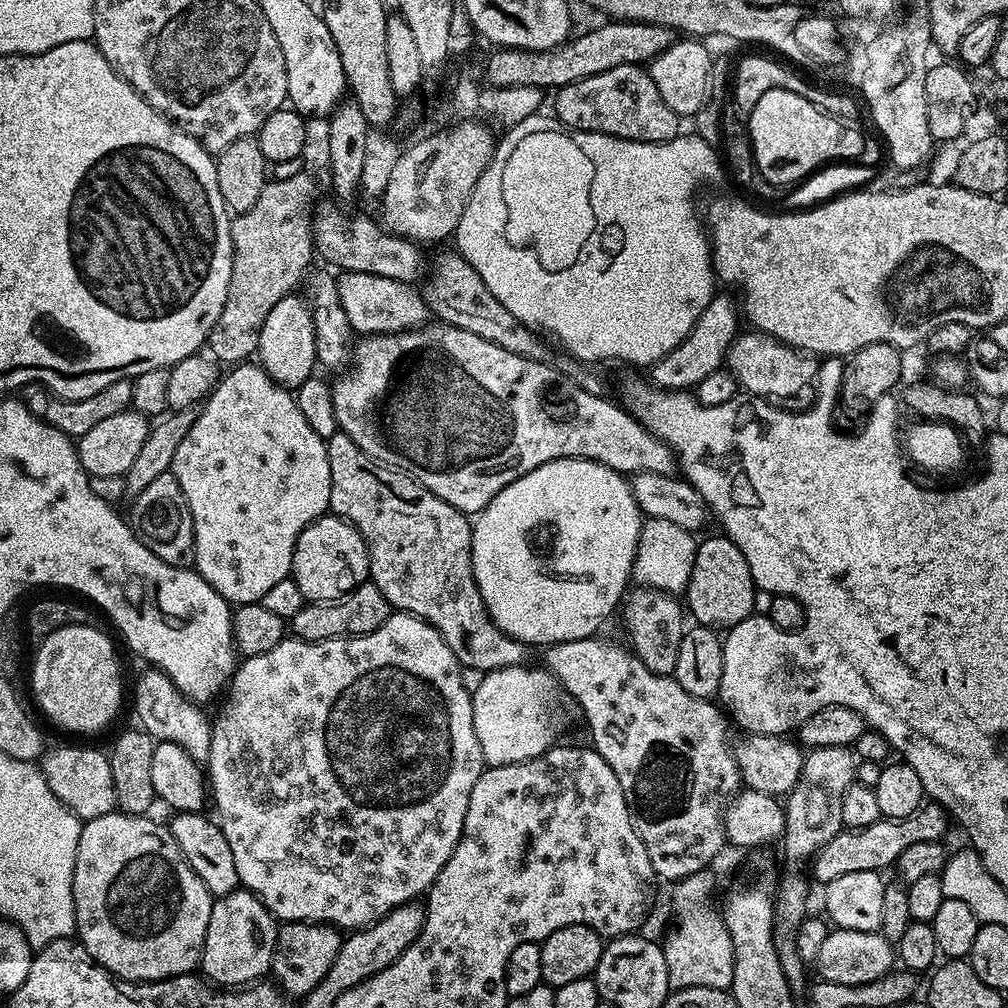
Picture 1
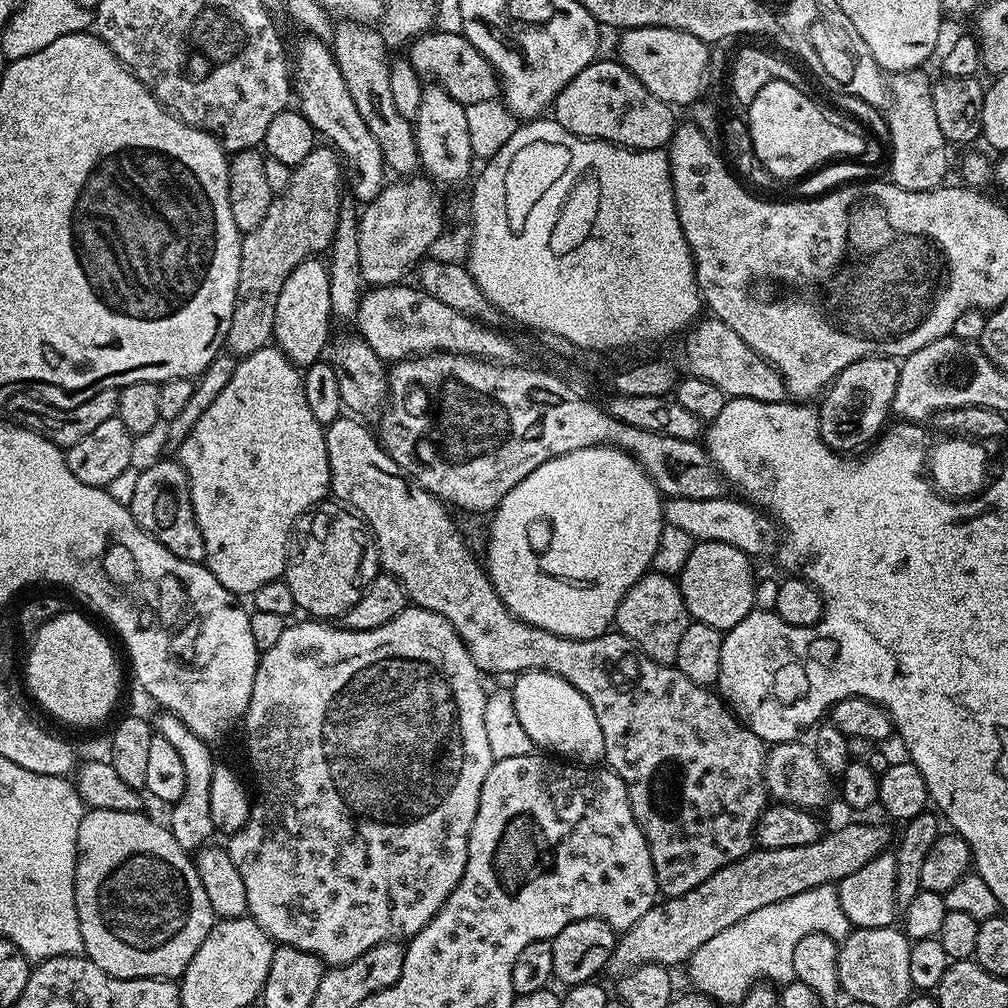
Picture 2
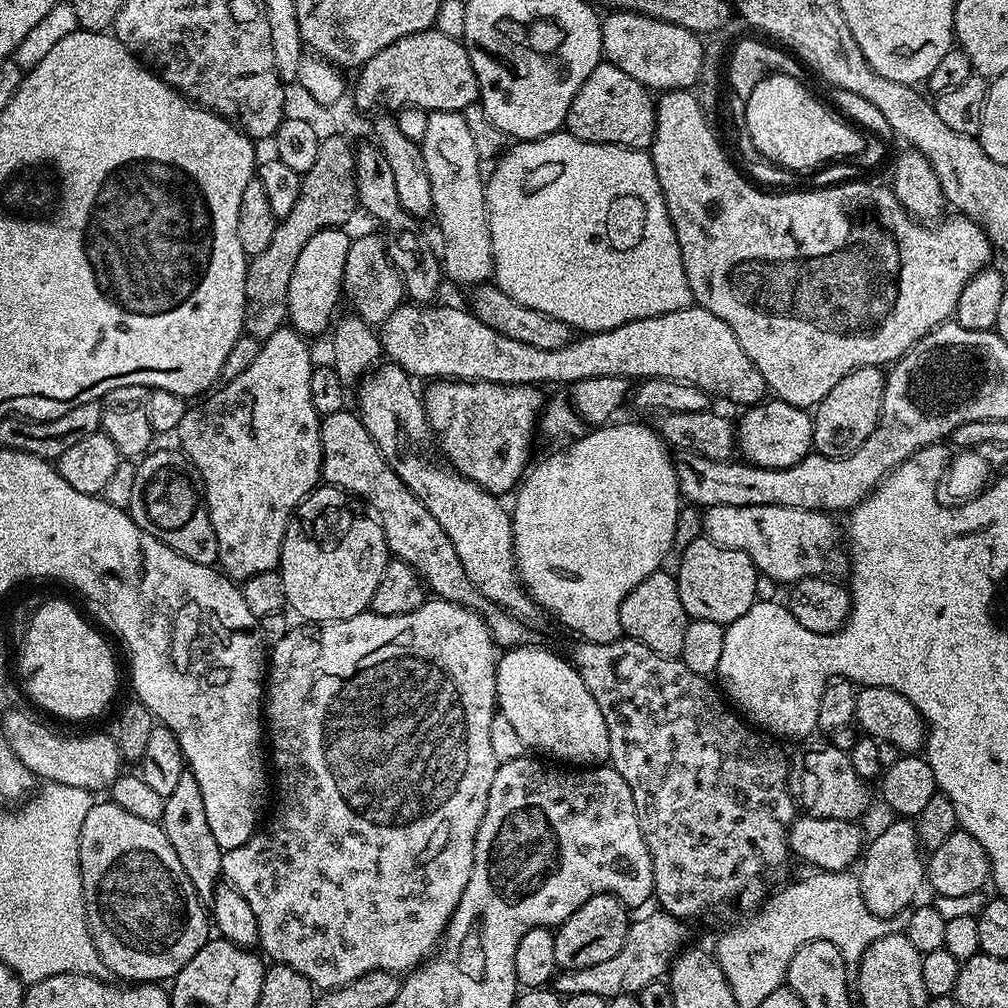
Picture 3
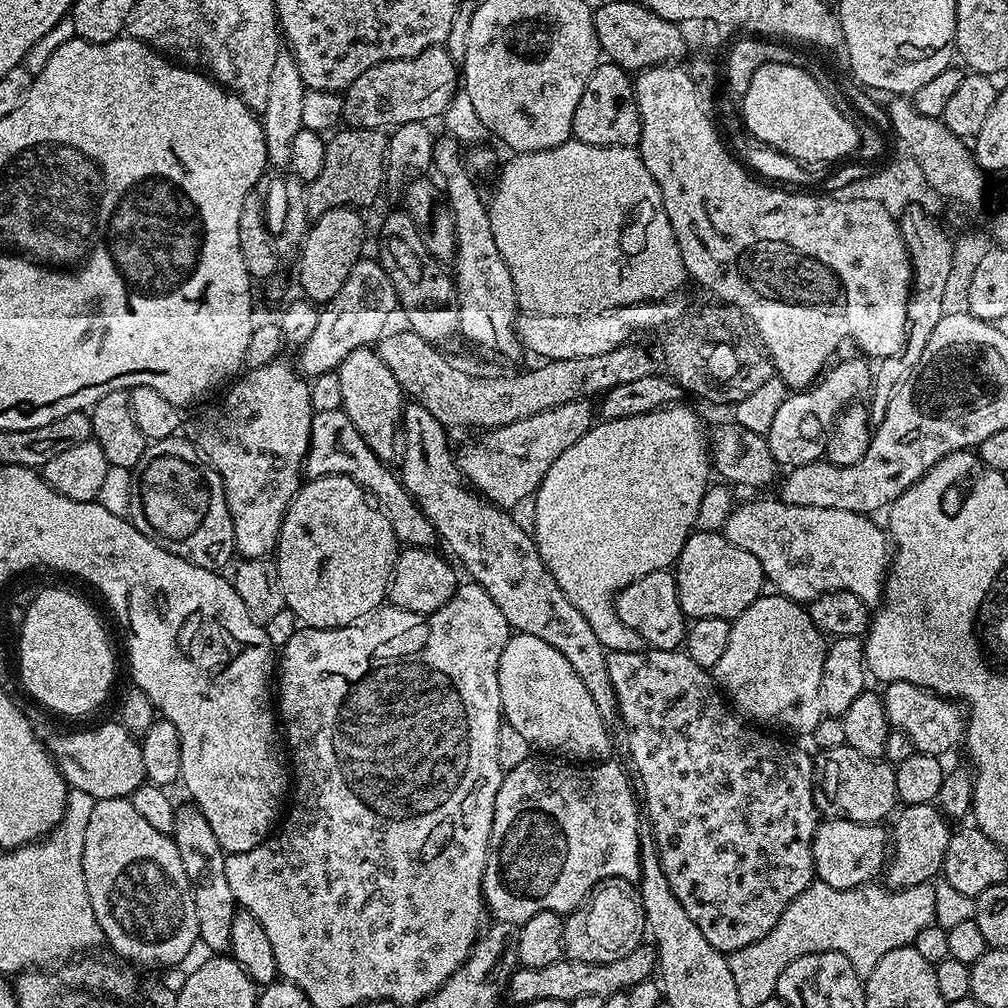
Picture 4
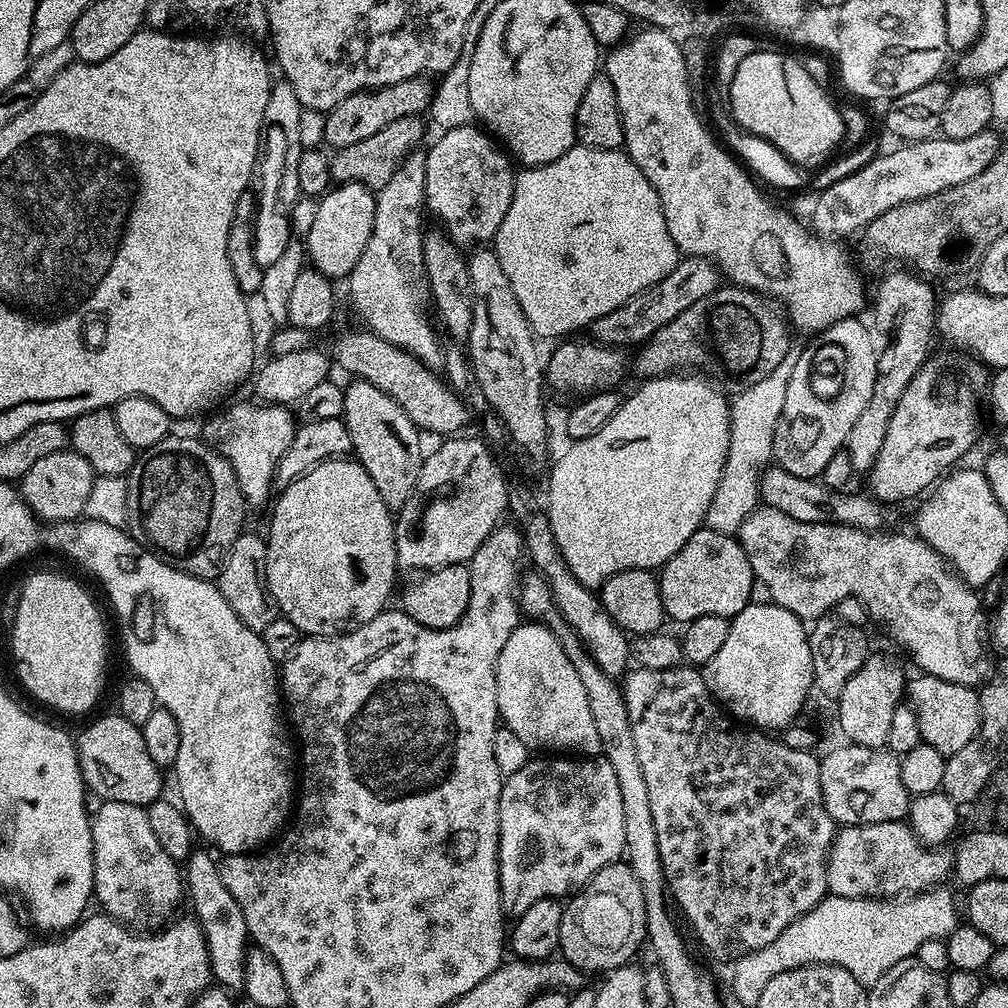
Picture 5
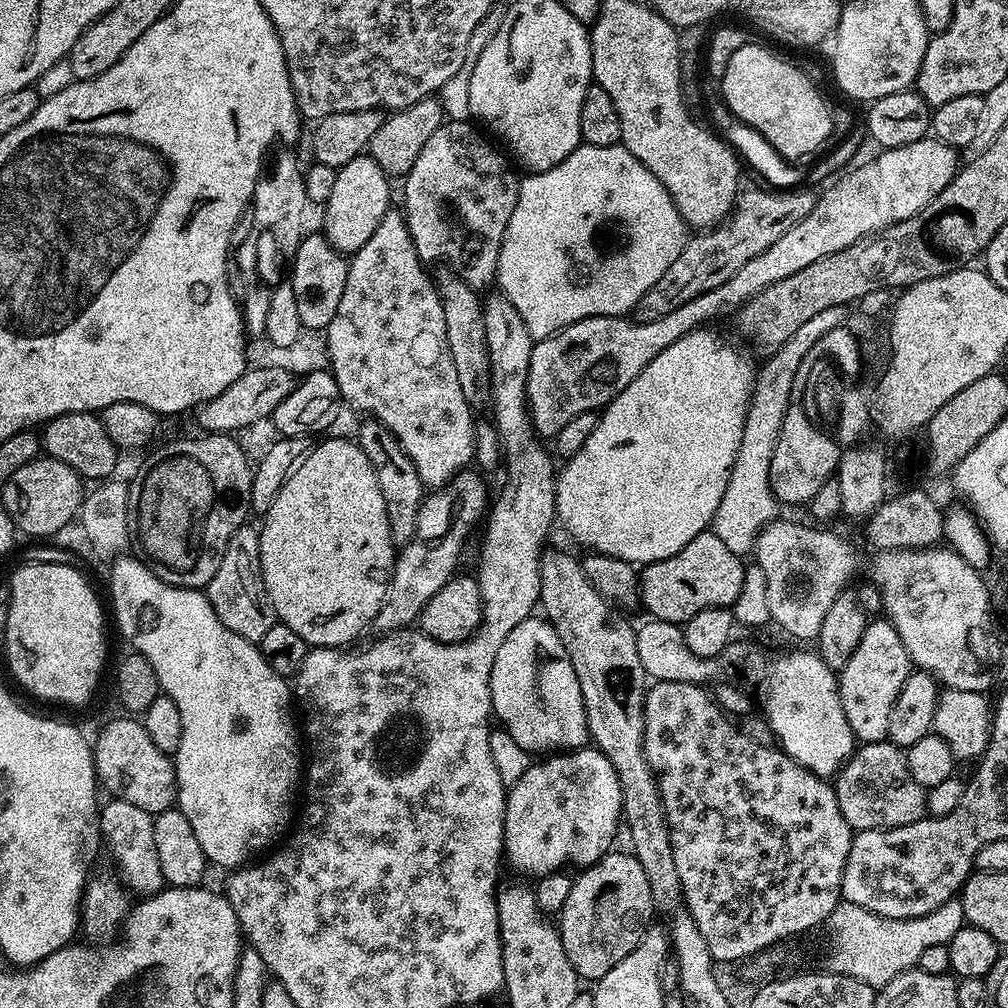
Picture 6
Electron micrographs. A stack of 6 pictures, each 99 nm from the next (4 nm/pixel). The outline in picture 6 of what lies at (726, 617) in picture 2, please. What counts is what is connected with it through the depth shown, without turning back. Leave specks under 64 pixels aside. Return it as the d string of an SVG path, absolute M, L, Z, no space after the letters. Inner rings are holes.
M710 530L699 532L678 554L670 558L662 558L653 564L645 564L639 569L640 574L640 604L654 620L665 620L671 624L685 625L694 614L711 608L732 608L738 594L741 593L745 561L734 554Z

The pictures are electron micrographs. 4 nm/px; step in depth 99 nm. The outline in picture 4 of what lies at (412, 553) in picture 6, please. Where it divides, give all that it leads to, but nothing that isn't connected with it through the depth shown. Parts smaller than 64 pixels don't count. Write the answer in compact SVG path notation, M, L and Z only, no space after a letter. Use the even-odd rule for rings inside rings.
M591 399L574 400L542 414L510 422L501 428L485 431L477 440L464 444L455 453L460 475L479 495L497 508L512 510L515 504L535 497L542 478L565 450L570 450L578 438L588 433L594 423L594 404Z

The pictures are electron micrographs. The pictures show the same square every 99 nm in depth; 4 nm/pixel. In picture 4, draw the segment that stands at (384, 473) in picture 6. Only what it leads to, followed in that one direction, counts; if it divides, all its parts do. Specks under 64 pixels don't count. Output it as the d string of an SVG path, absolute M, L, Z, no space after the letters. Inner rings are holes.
M370 346L352 350L336 372L341 383L341 408L344 413L379 458L393 459L398 448L399 424L404 405L404 395L394 374Z

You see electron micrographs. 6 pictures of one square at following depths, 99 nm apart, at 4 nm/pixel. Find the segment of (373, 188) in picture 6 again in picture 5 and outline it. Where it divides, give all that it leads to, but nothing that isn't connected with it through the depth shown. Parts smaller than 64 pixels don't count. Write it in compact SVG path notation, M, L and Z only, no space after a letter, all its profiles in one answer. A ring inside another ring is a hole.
M337 183L319 197L317 204L320 205L308 224L307 259L311 267L329 280L343 281L354 270L354 262L362 258L362 250L366 250L366 242L370 242L370 230L374 230L376 198L373 189L365 184Z

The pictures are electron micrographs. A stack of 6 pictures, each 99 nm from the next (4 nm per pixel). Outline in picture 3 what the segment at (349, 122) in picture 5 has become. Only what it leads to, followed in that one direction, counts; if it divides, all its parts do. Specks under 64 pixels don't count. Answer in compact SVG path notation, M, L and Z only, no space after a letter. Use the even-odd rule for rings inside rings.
M433 26L422 30L418 34L406 34L406 38L398 38L398 42L390 42L386 50L378 50L374 58L370 58L358 69L360 77L356 80L356 88L351 89L354 102L362 113L371 113L371 108L376 110L399 110L402 108L420 108L429 112L459 112L475 105L480 99L478 78L474 68L470 66L468 50L459 39L447 37Z

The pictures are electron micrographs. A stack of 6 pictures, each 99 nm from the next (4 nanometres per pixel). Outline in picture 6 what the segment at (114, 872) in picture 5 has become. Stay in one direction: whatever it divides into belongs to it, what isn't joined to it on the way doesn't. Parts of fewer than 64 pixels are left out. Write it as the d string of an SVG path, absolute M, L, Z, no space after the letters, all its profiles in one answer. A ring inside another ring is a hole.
M113 798L108 806L100 809L100 835L107 851L109 848L116 859L118 879L129 893L141 892L139 895L144 898L165 887L162 866L158 866L158 850L154 850L153 819L153 813L138 810L138 806L130 806L130 802L119 798Z

